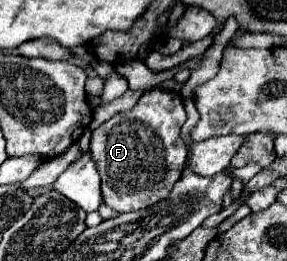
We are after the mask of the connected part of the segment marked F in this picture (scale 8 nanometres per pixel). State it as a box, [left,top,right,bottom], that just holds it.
[90,90,188,214]

